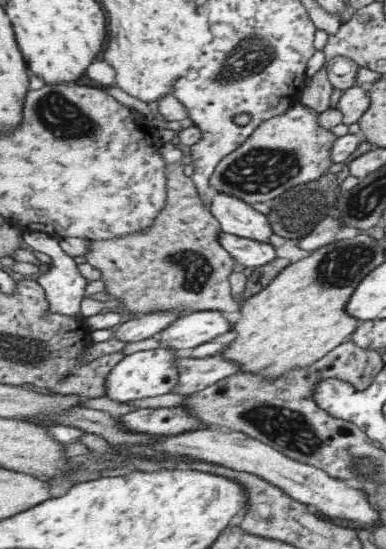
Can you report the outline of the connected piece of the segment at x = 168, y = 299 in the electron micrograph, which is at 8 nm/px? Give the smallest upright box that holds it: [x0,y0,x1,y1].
[86,162,236,316]

